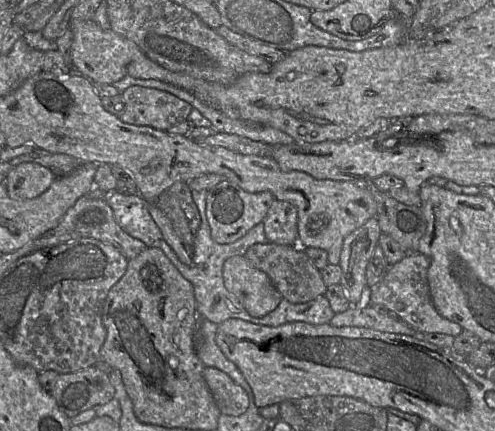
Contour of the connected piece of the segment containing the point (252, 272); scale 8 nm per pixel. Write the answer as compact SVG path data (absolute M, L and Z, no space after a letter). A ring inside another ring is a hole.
M244 256L228 258L223 265L225 288L252 317L272 312L283 299L268 275L253 267Z

